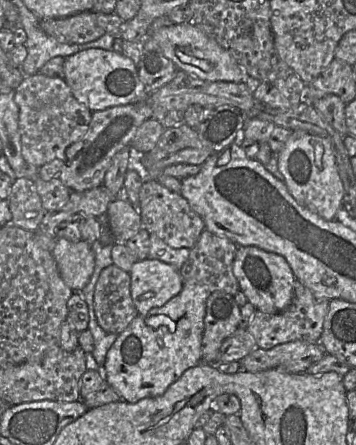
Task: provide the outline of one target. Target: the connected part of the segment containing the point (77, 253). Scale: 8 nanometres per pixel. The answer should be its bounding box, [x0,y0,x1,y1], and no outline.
[52,238,95,291]

